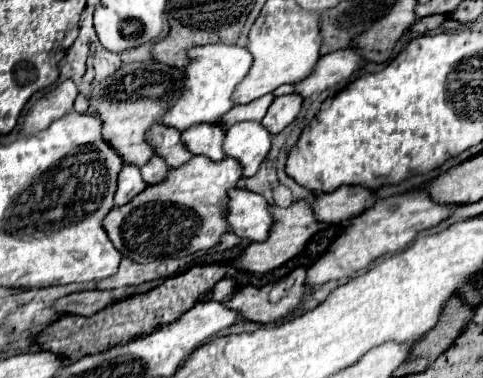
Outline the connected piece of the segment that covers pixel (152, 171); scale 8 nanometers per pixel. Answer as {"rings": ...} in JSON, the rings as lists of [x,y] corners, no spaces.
{"rings":[[[155,156],[155,158],[149,160],[149,164],[145,164],[141,168],[141,174],[143,174],[143,178],[145,178],[147,184],[157,184],[157,182],[163,182],[165,180],[167,170],[169,170],[169,166],[167,166],[165,158]]]}

